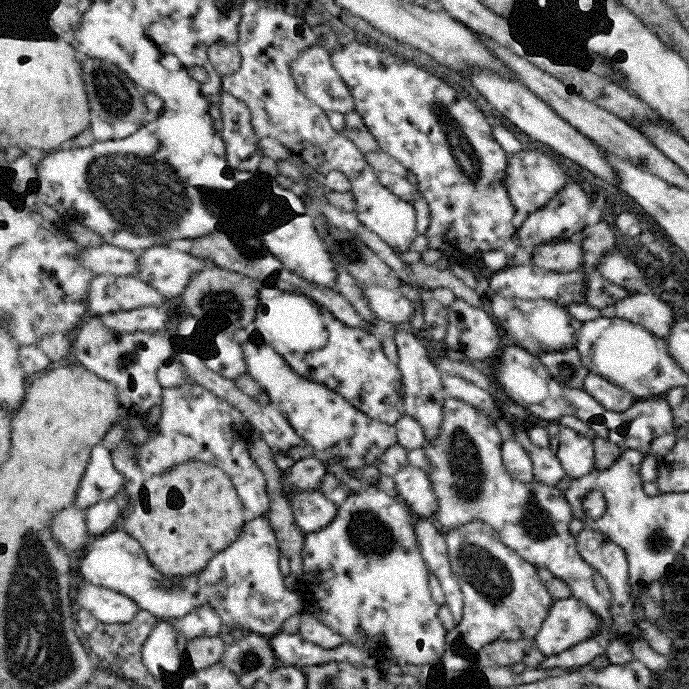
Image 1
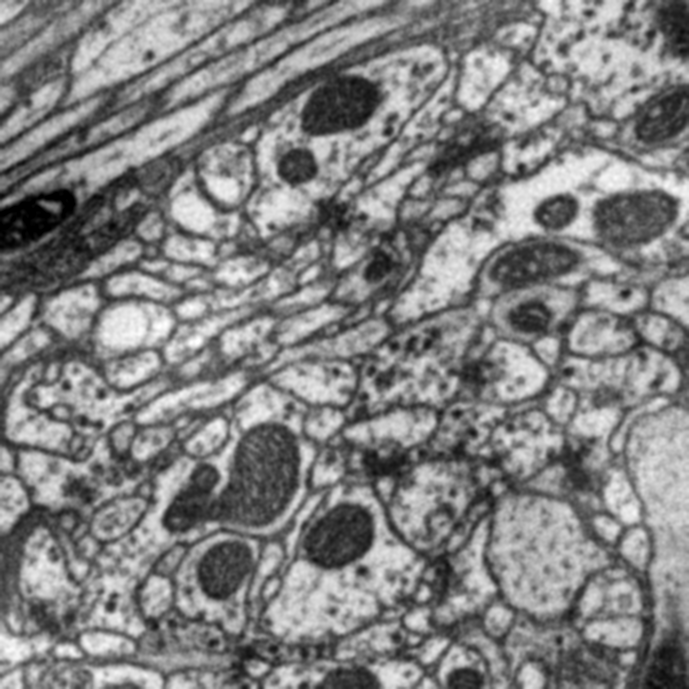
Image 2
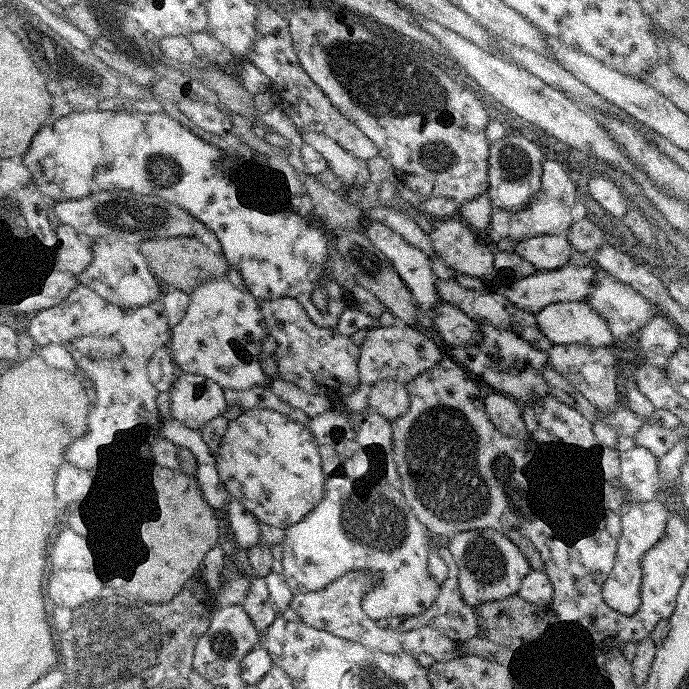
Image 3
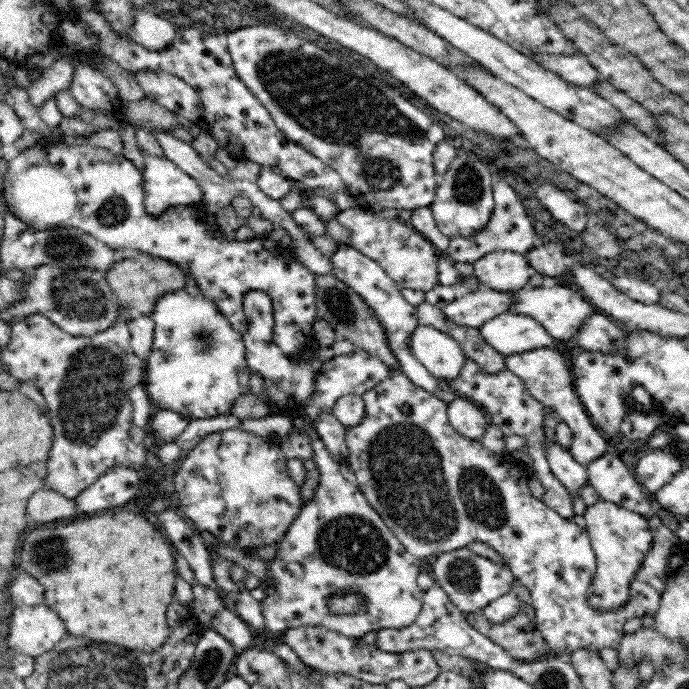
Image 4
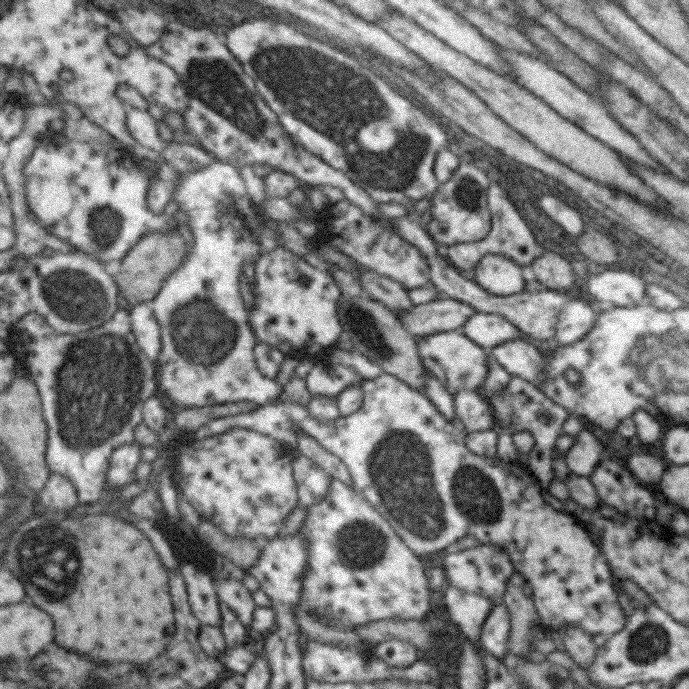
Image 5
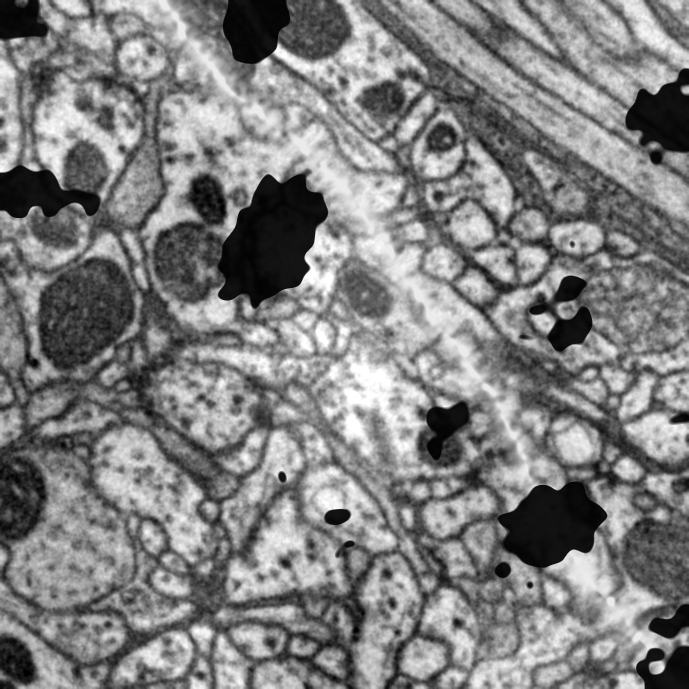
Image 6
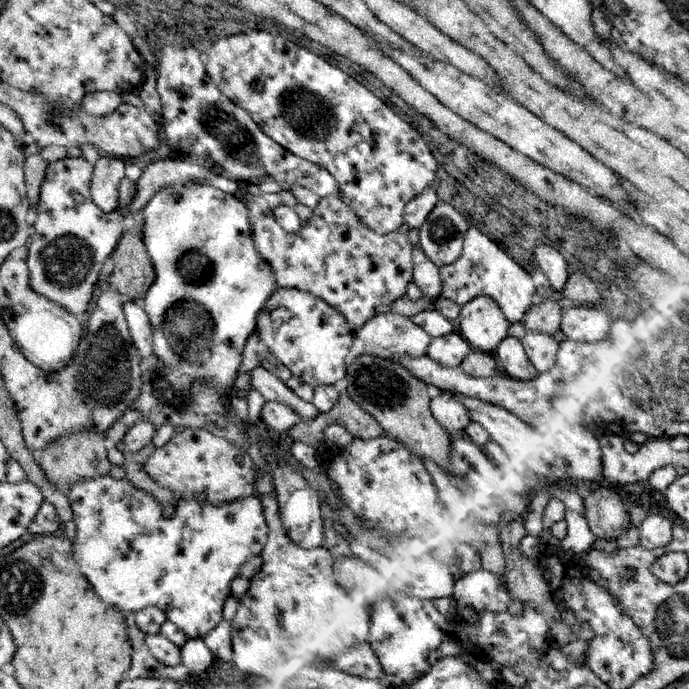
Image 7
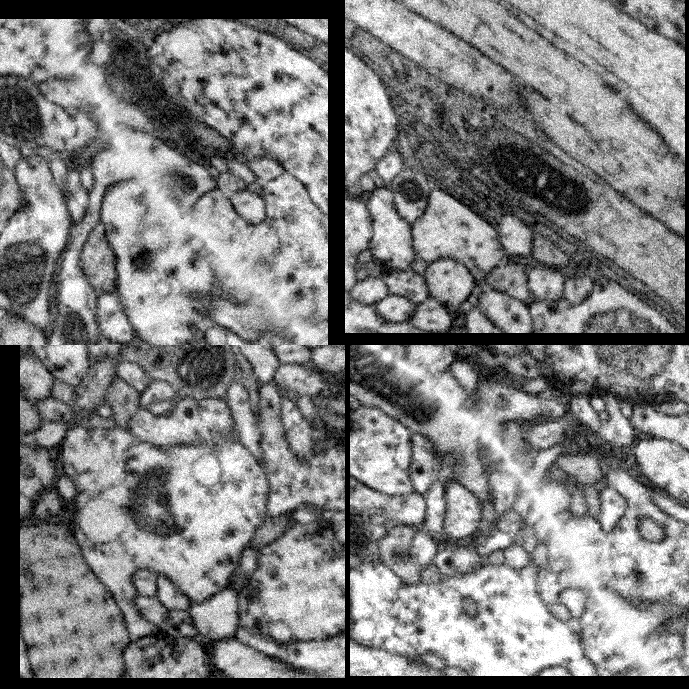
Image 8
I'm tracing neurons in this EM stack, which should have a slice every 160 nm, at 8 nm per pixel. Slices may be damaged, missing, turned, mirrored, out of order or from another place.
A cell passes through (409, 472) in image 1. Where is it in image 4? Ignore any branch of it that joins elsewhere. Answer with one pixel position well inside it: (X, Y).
(332, 433)

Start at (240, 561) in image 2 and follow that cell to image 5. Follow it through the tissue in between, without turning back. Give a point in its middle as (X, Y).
(485, 571)

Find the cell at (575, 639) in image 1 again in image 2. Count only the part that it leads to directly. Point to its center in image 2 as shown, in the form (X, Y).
(155, 594)

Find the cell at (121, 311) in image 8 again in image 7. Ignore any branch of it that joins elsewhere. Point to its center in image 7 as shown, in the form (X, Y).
(141, 331)

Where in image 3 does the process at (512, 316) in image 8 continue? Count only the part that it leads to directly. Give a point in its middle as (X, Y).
(660, 340)

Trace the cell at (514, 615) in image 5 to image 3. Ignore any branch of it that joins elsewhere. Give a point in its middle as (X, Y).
(529, 630)

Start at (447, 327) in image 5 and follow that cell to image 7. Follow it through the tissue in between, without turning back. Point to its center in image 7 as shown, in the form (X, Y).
(394, 335)

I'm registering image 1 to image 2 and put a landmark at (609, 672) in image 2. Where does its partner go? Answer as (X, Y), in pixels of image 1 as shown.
(99, 640)

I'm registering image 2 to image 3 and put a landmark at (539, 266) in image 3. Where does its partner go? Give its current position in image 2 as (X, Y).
(187, 272)

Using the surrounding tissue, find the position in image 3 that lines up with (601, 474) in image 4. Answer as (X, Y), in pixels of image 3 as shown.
(632, 465)

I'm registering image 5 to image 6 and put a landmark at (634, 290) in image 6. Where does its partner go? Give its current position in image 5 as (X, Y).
(667, 340)

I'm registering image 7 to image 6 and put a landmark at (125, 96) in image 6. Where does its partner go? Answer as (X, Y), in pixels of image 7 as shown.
(117, 177)

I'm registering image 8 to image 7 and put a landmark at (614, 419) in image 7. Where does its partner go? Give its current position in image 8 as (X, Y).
(574, 388)

